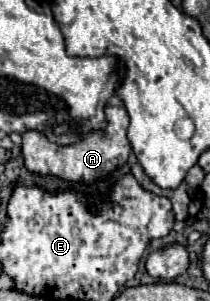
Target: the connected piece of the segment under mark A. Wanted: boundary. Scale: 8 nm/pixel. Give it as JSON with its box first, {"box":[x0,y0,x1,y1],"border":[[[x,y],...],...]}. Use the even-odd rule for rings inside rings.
{"box":[22,107,130,183],"border":[[[106,107],[106,119],[108,125],[102,131],[94,131],[88,133],[86,137],[82,137],[78,143],[70,145],[70,147],[62,147],[56,143],[50,143],[42,133],[38,131],[26,131],[22,135],[22,157],[24,157],[24,167],[30,173],[36,175],[54,175],[60,177],[64,181],[70,183],[94,183],[94,181],[104,181],[108,179],[118,167],[122,167],[124,163],[128,163],[130,159],[130,143],[126,137],[126,129],[128,129],[128,113],[124,107]]]}

